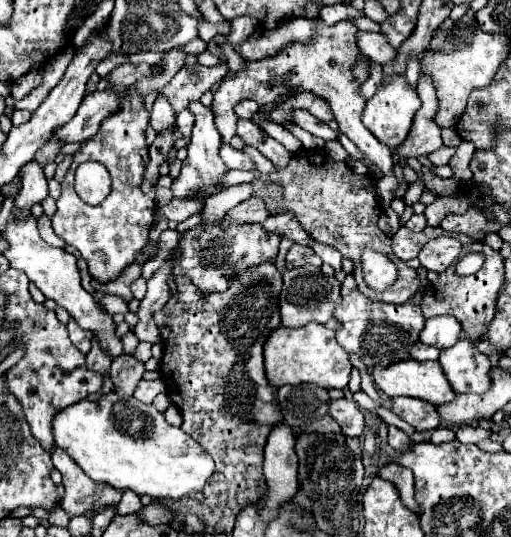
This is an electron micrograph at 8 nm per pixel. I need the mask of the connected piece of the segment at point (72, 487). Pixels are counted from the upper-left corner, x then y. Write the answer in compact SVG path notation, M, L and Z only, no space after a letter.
M56 448L56 452L52 454L52 462L54 462L54 468L60 470L62 484L66 488L60 508L70 518L74 518L74 516L90 518L90 516L94 516L90 512L100 512L108 506L114 506L120 502L124 490L90 480L82 472L82 468L78 468L78 464L74 464L74 460L64 450Z

